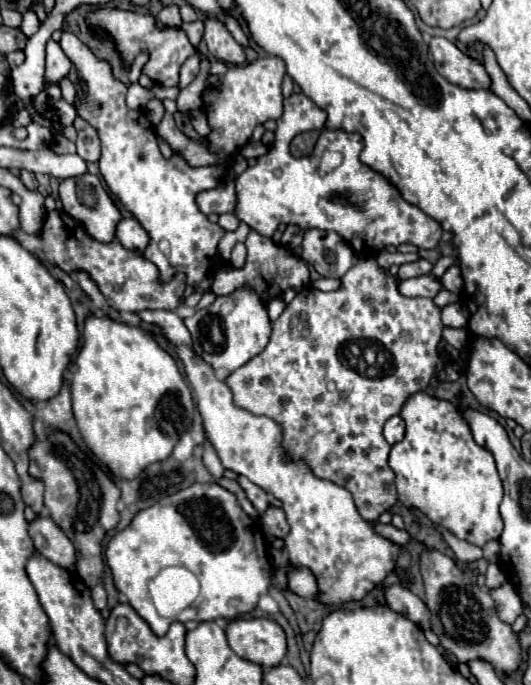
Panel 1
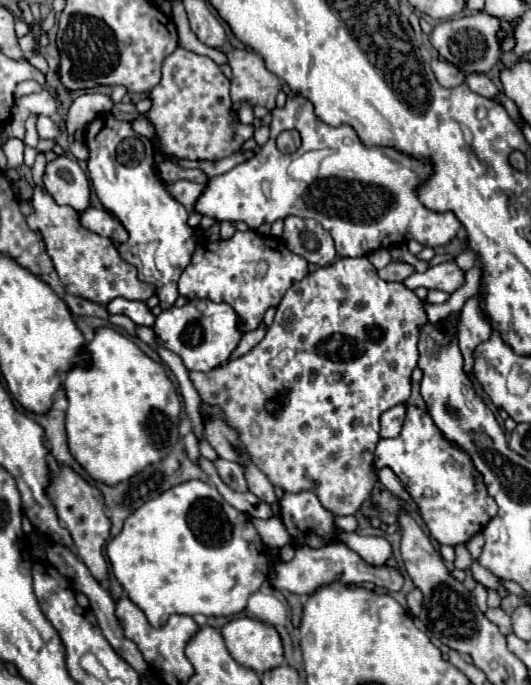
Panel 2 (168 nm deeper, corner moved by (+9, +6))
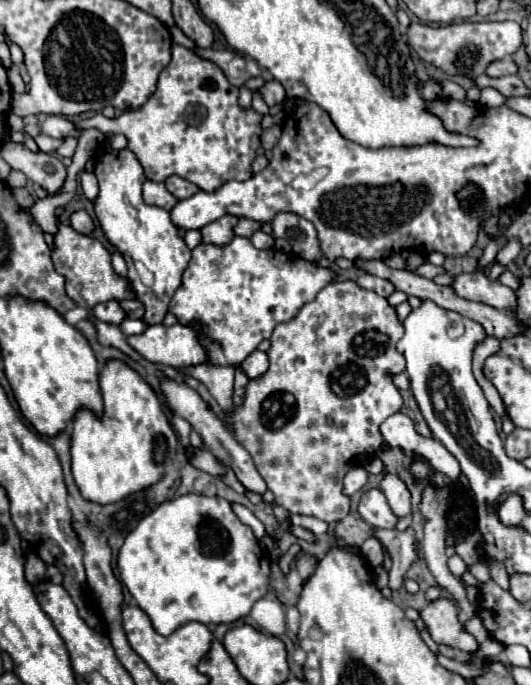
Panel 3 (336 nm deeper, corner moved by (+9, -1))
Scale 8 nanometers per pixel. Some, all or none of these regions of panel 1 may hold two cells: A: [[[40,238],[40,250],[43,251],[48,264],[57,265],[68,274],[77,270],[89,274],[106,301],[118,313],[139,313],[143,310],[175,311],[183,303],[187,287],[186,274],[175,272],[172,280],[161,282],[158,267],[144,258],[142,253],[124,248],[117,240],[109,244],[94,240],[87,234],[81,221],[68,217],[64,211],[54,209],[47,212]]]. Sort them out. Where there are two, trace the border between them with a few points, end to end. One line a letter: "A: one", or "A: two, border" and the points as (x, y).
A: one

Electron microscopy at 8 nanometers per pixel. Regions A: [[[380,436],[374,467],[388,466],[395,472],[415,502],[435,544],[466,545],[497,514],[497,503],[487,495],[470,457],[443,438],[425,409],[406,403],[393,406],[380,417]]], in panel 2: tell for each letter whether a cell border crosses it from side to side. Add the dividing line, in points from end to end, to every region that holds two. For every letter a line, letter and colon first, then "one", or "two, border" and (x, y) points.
A: two, border (406, 405), (404, 422), (399, 433), (395, 437), (381, 439)

